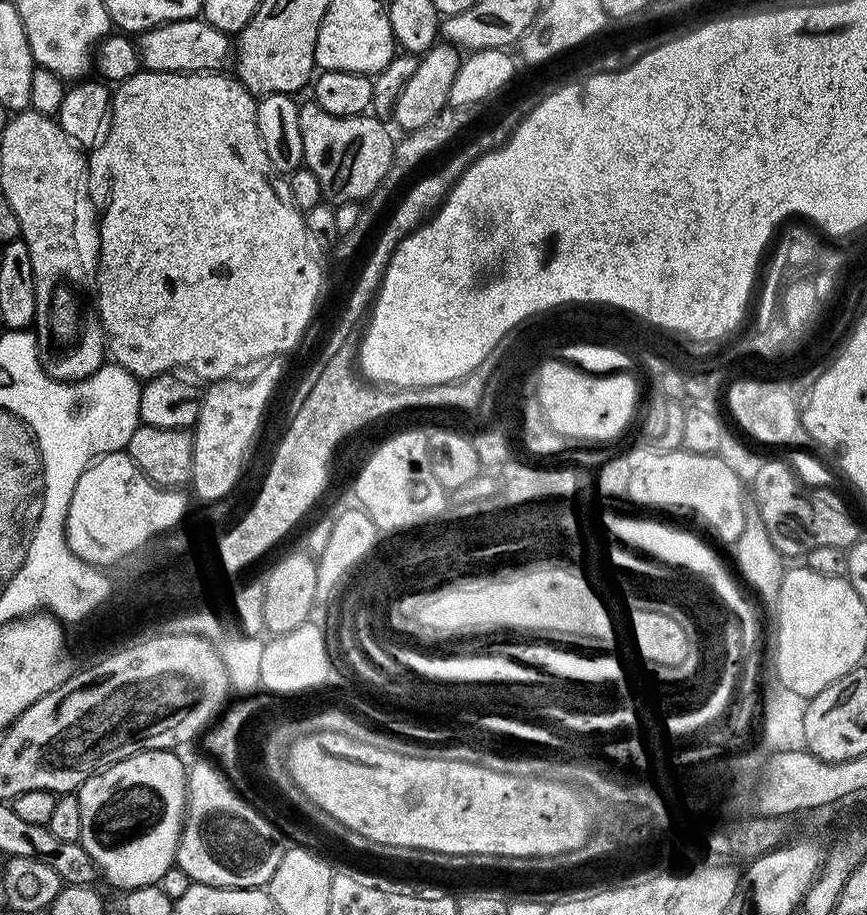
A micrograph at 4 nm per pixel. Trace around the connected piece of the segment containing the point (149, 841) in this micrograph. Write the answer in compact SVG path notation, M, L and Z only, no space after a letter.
M172 750L167 752L140 752L137 756L120 760L117 764L111 764L109 768L91 776L75 793L78 798L78 806L82 810L82 830L78 842L100 868L101 877L105 881L108 879L114 887L120 888L119 890L159 884L162 874L166 874L166 870L173 868L176 863L176 847L180 841L180 832L184 828L184 793L186 791L186 764L183 764L176 755L177 753Z

